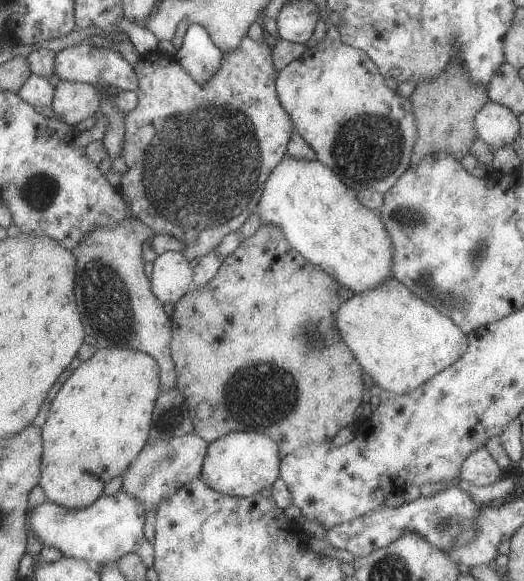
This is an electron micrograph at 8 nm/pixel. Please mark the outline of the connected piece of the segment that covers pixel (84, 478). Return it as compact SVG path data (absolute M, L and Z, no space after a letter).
M126 347L98 349L90 359L81 363L81 365L73 371L73 375L69 373L57 395L55 395L55 398L52 400L46 422L42 426L43 455L41 475L38 484L45 492L46 499L67 509L78 510L89 507L92 503L95 503L95 501L104 494L104 485L111 481L111 479L119 477L125 469L129 468L130 464L139 455L139 452L146 446L146 443L150 439L154 407L161 393L159 364L150 355Z

